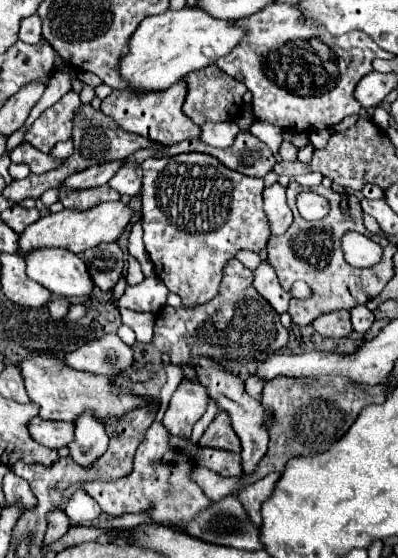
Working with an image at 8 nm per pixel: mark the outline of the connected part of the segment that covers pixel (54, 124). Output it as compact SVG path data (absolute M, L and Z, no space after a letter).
M68 92L62 100L42 112L42 116L24 132L24 140L40 152L50 152L56 142L70 140L72 120L80 110L82 102L78 92Z

